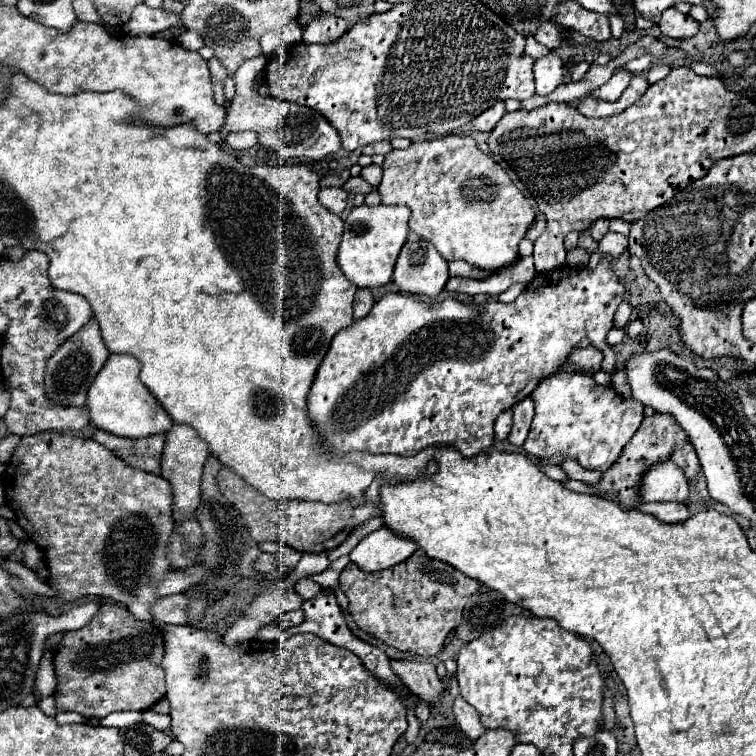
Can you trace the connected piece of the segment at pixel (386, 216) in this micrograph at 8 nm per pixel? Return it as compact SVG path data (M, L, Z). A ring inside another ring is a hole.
M355 206L347 220L343 240L337 252L337 262L343 274L357 286L357 288L375 288L383 286L391 280L397 256L407 240L409 234L409 206Z

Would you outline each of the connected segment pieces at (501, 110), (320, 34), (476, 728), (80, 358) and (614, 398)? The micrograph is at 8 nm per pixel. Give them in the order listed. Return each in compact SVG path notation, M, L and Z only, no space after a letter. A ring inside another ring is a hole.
M499 102L495 106L491 106L487 112L481 112L471 124L475 130L481 130L481 132L491 132L491 128L495 128L495 124L501 120L501 116L505 114L505 104Z
M321 12L319 16L313 18L313 22L309 22L303 30L303 42L311 44L331 44L335 42L335 38L339 38L343 32L347 32L347 22L337 18L335 14L329 12Z
M461 696L455 698L455 704L453 704L453 714L455 714L455 722L457 726L461 728L461 732L471 738L471 740L477 740L485 734L485 728L479 720L479 714L475 708L471 708L465 700L461 700Z
M89 320L79 332L71 336L71 340L63 342L59 350L49 358L47 372L45 372L45 390L49 398L57 404L65 406L83 406L87 400L87 390L97 376L97 372L103 368L103 364L109 358L109 350L105 348L101 340L101 332L97 326L97 320Z
M561 370L555 372L555 376L543 378L531 392L531 398L515 404L509 442L523 446L525 452L535 454L549 464L559 464L563 458L575 458L587 470L607 470L619 458L623 446L633 438L643 418L641 404L635 404L635 400L625 402L611 386L599 386L591 376L581 372Z

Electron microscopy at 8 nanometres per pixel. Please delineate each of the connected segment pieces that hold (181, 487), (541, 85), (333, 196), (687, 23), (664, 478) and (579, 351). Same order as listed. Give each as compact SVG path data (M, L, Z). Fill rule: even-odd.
M173 424L165 434L165 448L161 456L161 476L171 484L173 490L173 516L195 516L201 502L199 484L203 474L203 464L209 456L209 446L197 436L197 432L187 424Z
M551 50L547 56L535 60L533 74L537 94L549 94L563 82L563 60Z
M323 188L319 192L319 202L323 206L329 208L329 212L335 212L337 216L341 216L341 212L345 210L345 202L347 202L347 192L343 188Z
M667 8L659 20L659 28L665 36L669 38L677 38L677 40L683 40L683 38L691 38L697 34L699 30L699 24L697 20L693 20L689 14L681 14L679 10L675 8Z
M675 462L649 468L643 478L641 496L645 502L689 502L689 482Z
M587 346L587 348L575 348L569 358L569 364L573 364L575 368L583 370L583 372L597 372L601 368L601 352L597 352L595 346Z

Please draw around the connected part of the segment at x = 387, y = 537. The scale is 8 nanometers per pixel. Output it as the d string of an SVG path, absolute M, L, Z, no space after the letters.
M383 526L369 536L365 536L351 552L349 558L363 572L387 570L403 560L407 560L417 550L415 540L395 534L391 528Z

